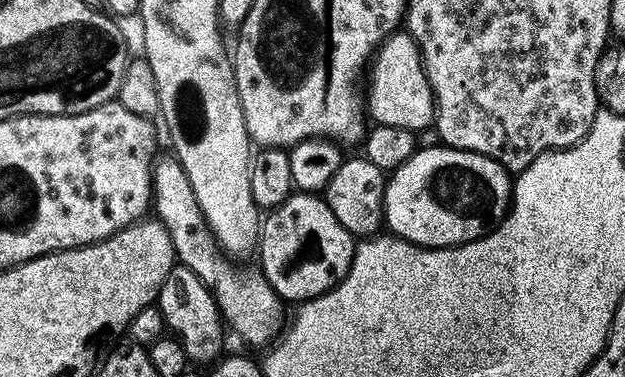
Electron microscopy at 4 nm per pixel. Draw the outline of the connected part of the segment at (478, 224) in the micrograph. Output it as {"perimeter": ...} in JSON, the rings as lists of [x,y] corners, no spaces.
{"perimeter":[[[421,146],[391,172],[382,219],[397,239],[419,247],[456,247],[487,235],[508,213],[513,176],[497,161],[456,147]]]}

